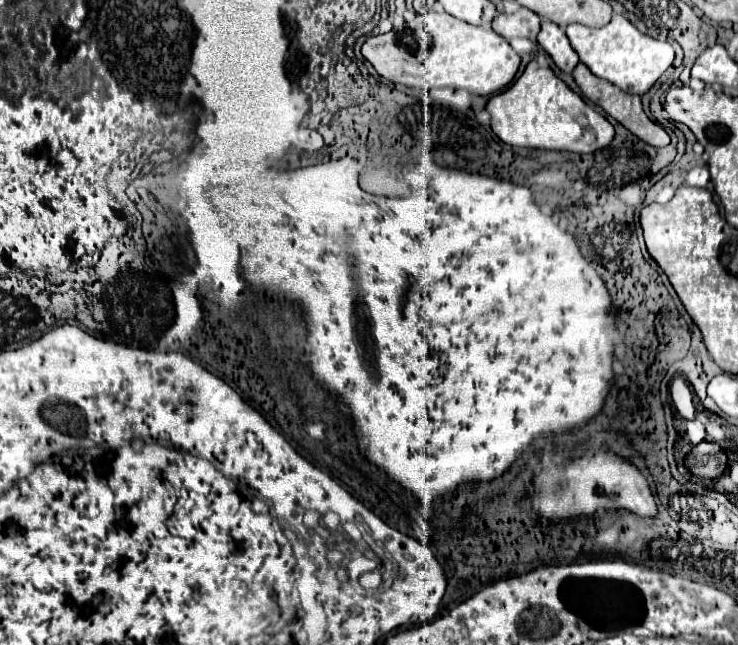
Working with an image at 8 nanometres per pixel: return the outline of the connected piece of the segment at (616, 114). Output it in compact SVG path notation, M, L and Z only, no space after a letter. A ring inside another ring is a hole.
M579 63L579 65L575 67L573 79L575 79L575 83L579 85L579 89L583 91L583 95L585 95L589 101L593 101L595 105L599 105L607 115L611 115L613 119L617 119L617 121L619 121L625 129L629 129L633 135L641 137L645 143L649 143L649 145L653 145L653 147L665 147L665 145L669 145L671 139L669 139L667 131L665 131L661 125L653 123L653 121L645 115L643 105L641 105L641 99L639 99L637 95L625 93L625 91L621 91L619 87L615 87L613 83L595 77L583 63Z

